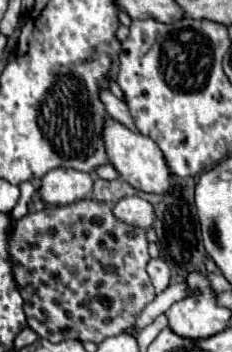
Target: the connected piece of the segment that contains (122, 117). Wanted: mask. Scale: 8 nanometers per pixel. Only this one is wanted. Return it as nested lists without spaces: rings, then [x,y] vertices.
[[[101,89],[101,101],[103,101],[107,113],[109,113],[113,119],[117,119],[119,123],[123,123],[125,127],[129,127],[129,129],[135,131],[133,117],[129,115],[129,109],[127,109],[127,105],[125,105],[121,99],[117,99],[109,89]]]

